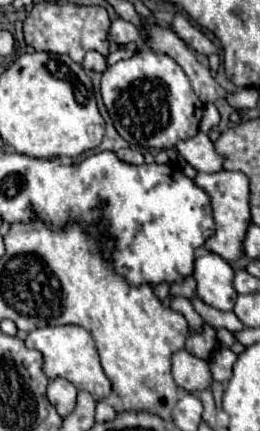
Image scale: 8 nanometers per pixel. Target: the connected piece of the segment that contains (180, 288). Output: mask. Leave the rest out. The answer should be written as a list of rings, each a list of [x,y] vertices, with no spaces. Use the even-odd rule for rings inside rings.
[[[185,277],[181,283],[173,283],[171,285],[171,295],[183,295],[183,297],[193,297],[195,295],[195,281],[193,277]]]

